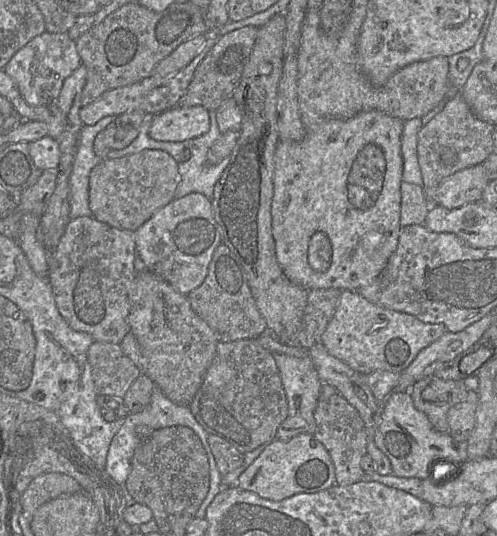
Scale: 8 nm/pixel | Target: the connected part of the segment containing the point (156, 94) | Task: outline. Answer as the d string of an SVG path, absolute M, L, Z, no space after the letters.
M208 36L199 54L183 69L166 77L151 75L131 85L115 88L104 92L97 100L84 106L80 110L80 118L84 125L95 125L106 116L121 115L134 110L142 110L149 115L156 115L177 106L179 100L186 93L196 68L209 53L219 36Z

